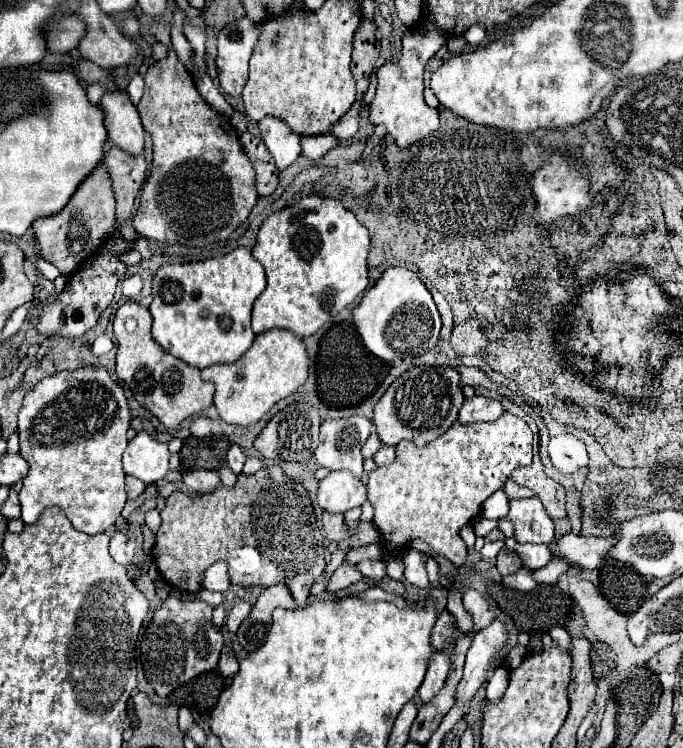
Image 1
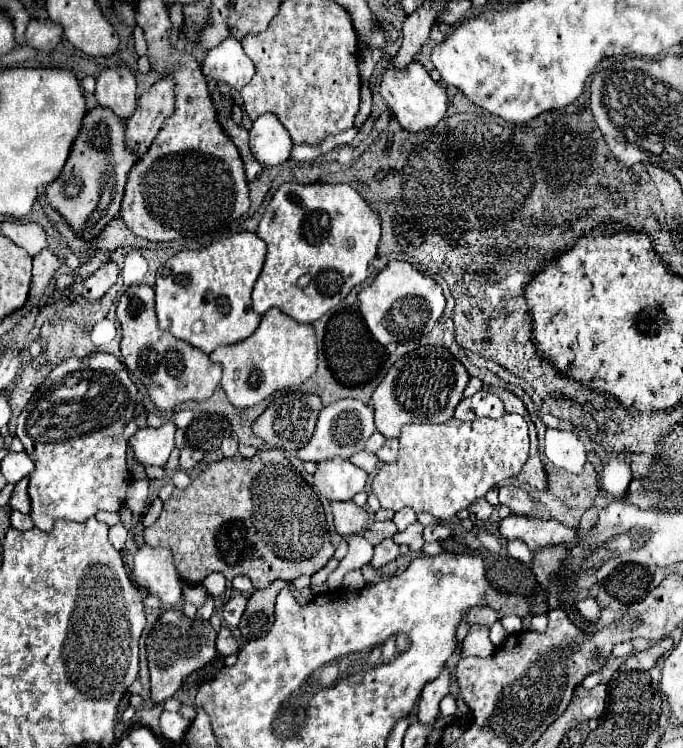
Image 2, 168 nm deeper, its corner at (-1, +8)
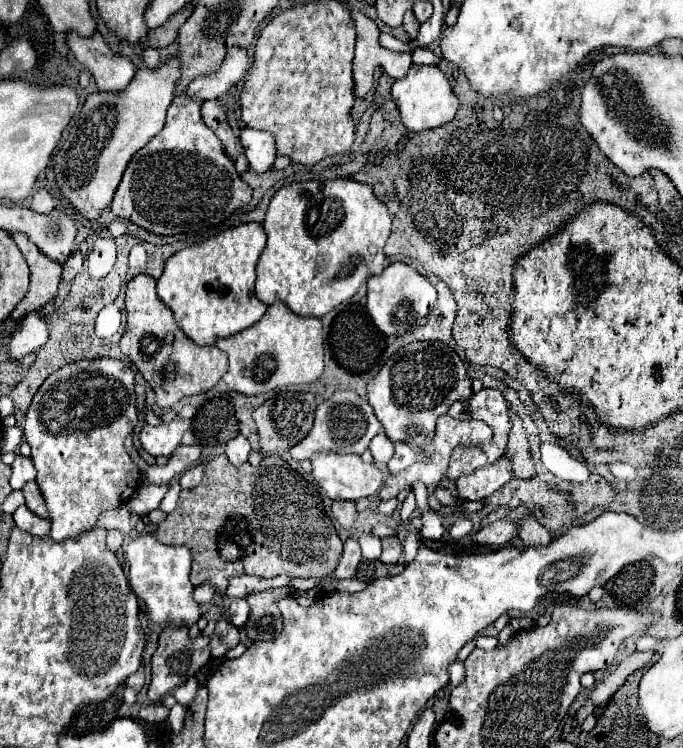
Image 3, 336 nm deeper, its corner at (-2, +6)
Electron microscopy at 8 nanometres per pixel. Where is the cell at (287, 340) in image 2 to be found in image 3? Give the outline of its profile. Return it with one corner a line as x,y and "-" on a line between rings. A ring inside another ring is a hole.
275,300
267,312
263,314
263,318
253,324
251,328
245,328
245,332
239,332
239,336
227,336
223,340
217,342
217,348
221,348
223,352
227,352
229,356
229,370
223,376
223,380
227,382
227,386
235,392
247,394
247,396
255,396
255,394
263,394
281,386
289,386
289,384
309,384
315,382
321,374
323,374
323,326
321,326
321,318
305,318
299,314
293,314
291,308
287,308
287,304
283,304
281,300

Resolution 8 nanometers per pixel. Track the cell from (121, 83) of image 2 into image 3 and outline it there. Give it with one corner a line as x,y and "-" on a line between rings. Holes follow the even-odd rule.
69,32
65,34
65,42
75,58
93,74
101,92
121,92
127,88
135,74
133,62
127,56
113,54
99,32
87,38
77,32

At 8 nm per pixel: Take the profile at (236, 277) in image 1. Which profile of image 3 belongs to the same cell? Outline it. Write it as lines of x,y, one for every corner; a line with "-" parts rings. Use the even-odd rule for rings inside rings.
257,222
233,226
201,244
175,252
157,280
159,298
173,310
183,332
199,346
233,336
265,314
267,306
255,298
255,266
265,248
265,230

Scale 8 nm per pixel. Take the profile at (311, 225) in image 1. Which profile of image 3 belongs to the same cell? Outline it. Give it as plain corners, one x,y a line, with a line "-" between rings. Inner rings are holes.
337,178
337,180
325,180
325,182
295,182
295,184
289,184
289,186
283,186
281,190
275,192
275,196
271,198
271,204
267,208
267,218
263,222
263,228
265,228
265,234
267,234
267,246
263,248
261,252
261,258
257,262
257,286
255,286
255,292
257,292
257,298
265,304
273,304
275,300
283,300
295,314
299,316
325,316
331,308
335,308
337,304
341,302
347,302
357,290
359,286
373,274
381,274
387,260
385,260
385,252
383,252
383,246
385,246
385,240
389,238
391,234
391,216
389,216
389,210
383,202
377,200
377,196
373,194
371,186
369,184
361,184
361,182
355,182
353,178

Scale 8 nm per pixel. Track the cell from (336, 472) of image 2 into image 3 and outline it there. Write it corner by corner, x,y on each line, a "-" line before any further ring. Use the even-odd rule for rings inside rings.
319,452
311,458
313,478
327,492
331,500
359,500
373,496
383,486
383,474
373,462
363,462
357,454
337,454
337,452

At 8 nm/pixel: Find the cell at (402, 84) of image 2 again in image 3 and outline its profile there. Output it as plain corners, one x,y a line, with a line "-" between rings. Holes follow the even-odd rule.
413,64
405,78
393,82
391,94
401,112
401,122
411,132
421,132
421,130
431,130
431,128
443,126
455,118
455,112
459,108
459,100
457,100
455,92
451,90
449,80
437,66

